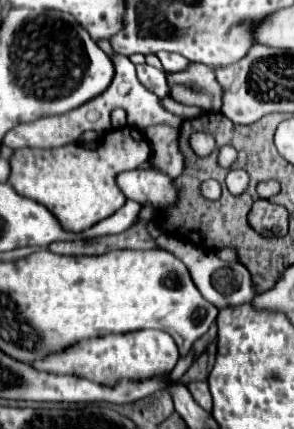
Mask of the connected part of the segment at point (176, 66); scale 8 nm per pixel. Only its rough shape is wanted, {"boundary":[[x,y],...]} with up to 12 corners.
{"boundary":[[161,51],[165,73],[179,73],[189,67],[183,55]]}

